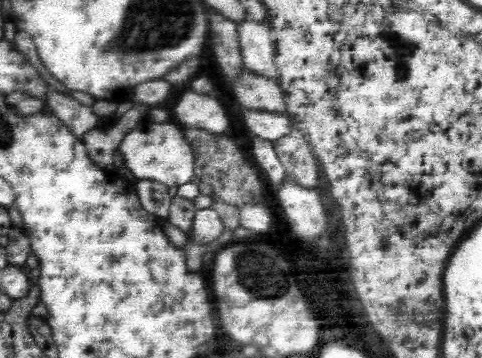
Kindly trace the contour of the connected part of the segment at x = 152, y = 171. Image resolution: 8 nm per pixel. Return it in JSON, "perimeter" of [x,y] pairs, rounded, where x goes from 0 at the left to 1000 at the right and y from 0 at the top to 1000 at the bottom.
{"perimeter":[[[305,332],[288,338],[280,360],[255,383],[245,411],[257,461],[278,489],[278,503],[328,506],[357,534],[371,517],[394,508],[402,492],[400,413],[380,372],[382,358],[361,335],[336,346],[315,346]]]}

